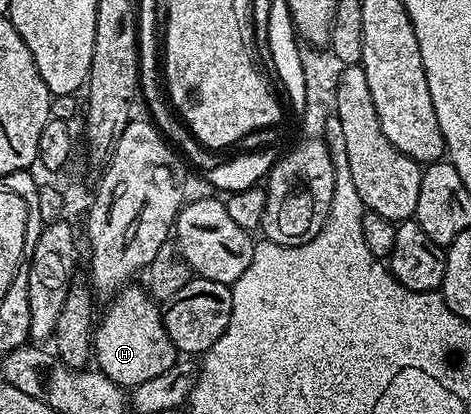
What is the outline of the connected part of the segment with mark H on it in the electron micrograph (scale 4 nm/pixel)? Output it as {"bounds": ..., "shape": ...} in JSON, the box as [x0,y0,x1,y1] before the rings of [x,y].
{"bounds":[93,285,177,389],"shape":[[[128,285],[110,300],[93,327],[93,359],[98,370],[119,387],[130,389],[165,373],[177,362],[173,341],[163,328],[163,317],[156,300],[142,286]]]}

